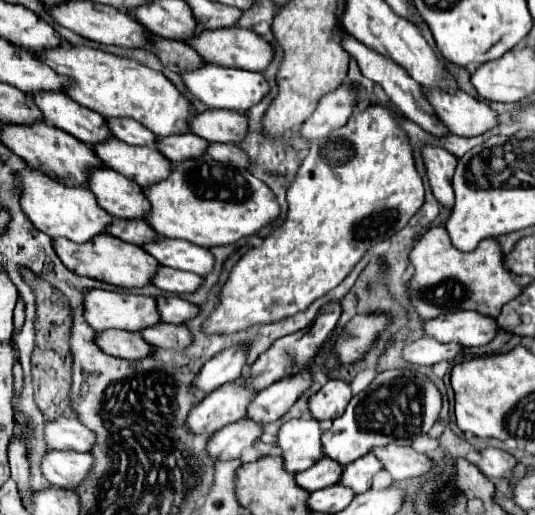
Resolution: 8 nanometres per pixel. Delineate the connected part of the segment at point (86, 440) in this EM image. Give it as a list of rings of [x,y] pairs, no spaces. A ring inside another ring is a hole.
[[[59,418],[47,420],[45,436],[51,448],[57,450],[75,450],[75,452],[91,452],[95,446],[95,432],[79,424],[75,418]]]

